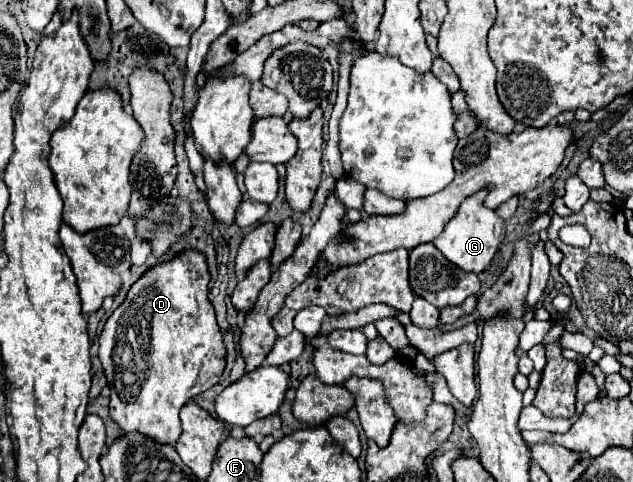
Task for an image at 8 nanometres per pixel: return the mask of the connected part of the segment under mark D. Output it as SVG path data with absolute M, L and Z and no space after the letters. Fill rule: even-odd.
M187 250L171 262L163 262L143 274L127 292L125 302L107 318L99 336L99 360L111 388L109 414L123 434L139 432L157 444L175 446L181 436L181 406L217 384L223 374L227 350L215 322L215 310L207 298L207 284L209 270L205 256L197 250Z

